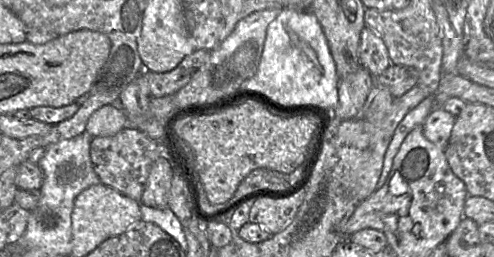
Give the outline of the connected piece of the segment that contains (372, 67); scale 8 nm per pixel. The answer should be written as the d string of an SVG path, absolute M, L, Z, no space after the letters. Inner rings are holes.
M368 27L361 32L358 57L362 67L367 69L374 78L393 65L384 41Z

